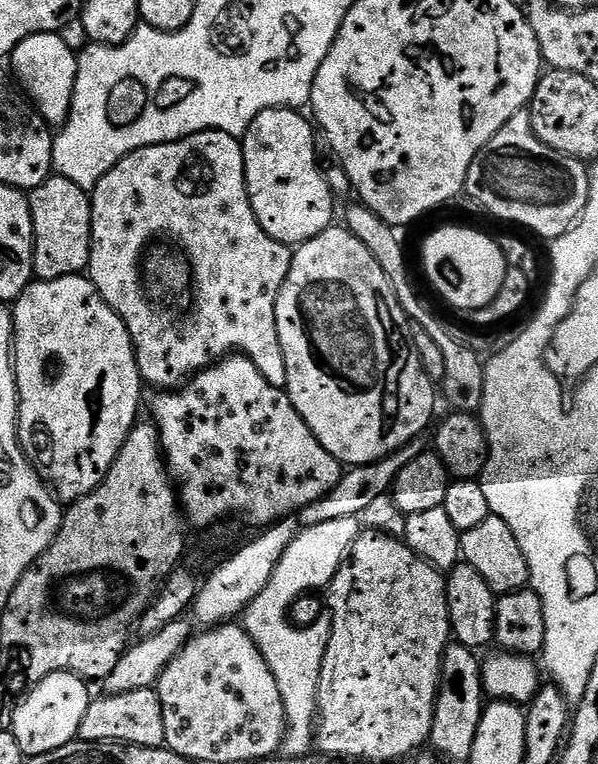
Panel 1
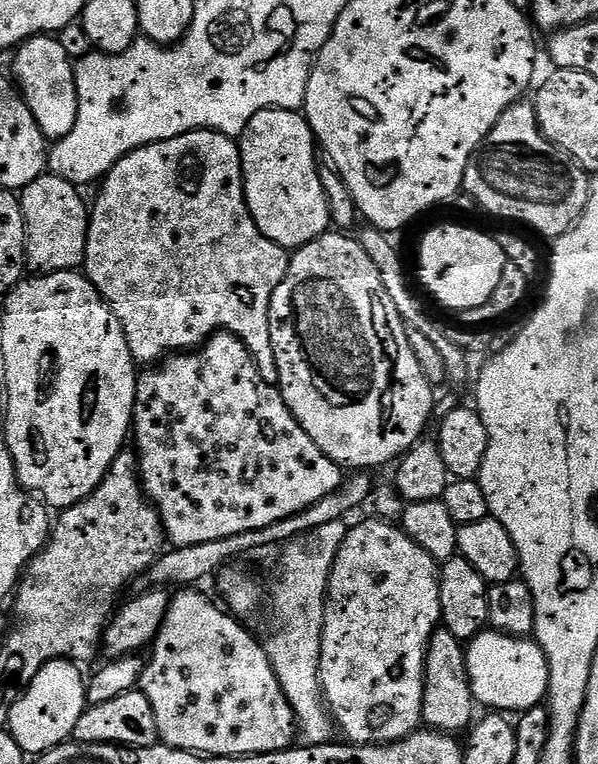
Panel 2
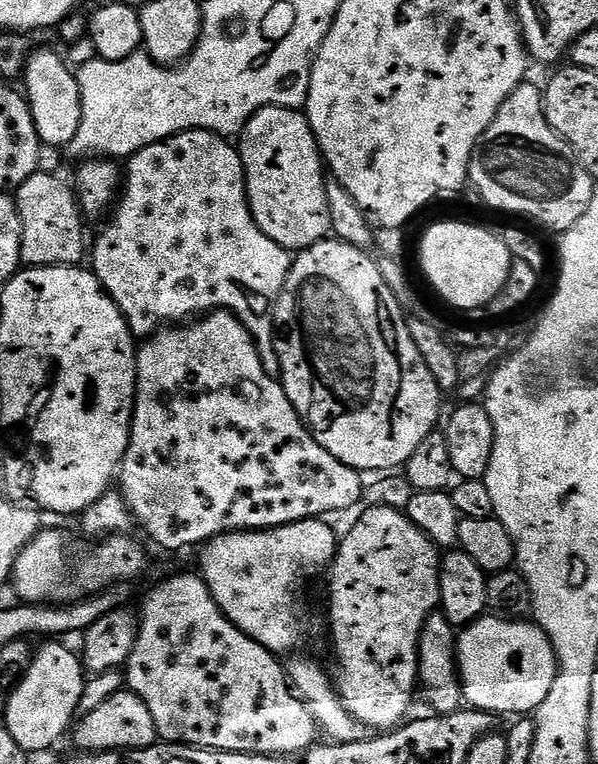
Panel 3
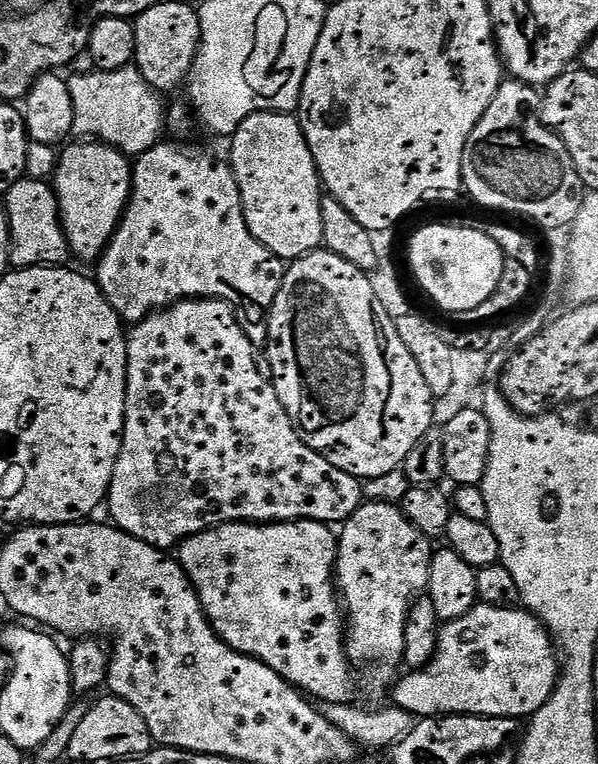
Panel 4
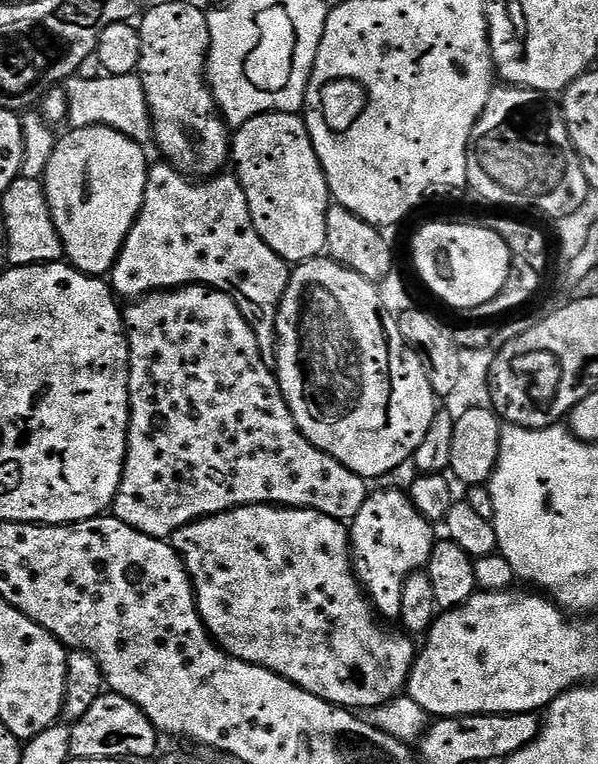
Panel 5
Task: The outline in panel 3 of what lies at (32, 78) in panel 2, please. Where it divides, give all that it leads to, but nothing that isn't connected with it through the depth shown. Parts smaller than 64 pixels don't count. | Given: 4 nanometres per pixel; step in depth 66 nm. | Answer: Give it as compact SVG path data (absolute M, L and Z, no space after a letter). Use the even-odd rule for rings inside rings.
M36 51L29 57L22 73L24 80L23 95L30 106L30 114L34 118L34 126L38 130L41 145L52 148L67 149L78 134L78 126L82 122L82 106L80 105L80 87L76 81L75 71L56 52Z

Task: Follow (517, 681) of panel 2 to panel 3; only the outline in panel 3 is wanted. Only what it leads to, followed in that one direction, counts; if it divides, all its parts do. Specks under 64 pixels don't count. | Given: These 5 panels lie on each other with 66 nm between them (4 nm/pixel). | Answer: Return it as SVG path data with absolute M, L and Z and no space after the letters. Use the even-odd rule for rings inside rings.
M485 614L479 620L467 625L457 635L456 638L456 666L460 670L460 685L464 691L464 699L477 712L490 712L499 714L499 712L520 712L516 714L532 714L536 709L542 706L542 702L546 702L546 694L550 694L550 690L554 686L554 678L556 677L556 655L552 649L552 644L548 640L548 636L540 629L540 625L535 622L523 620L503 620L491 614Z

